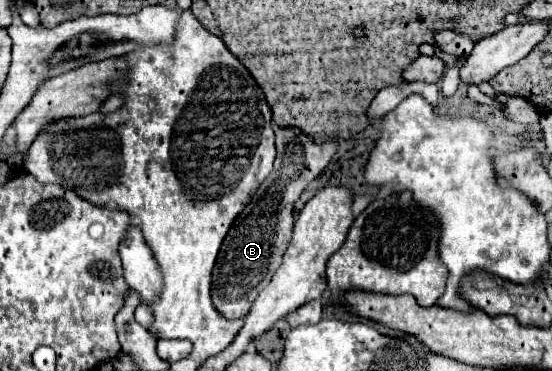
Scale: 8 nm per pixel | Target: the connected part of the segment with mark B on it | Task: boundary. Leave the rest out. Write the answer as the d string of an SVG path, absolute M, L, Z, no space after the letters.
M276 125L274 131L278 149L274 171L258 187L246 209L232 223L212 271L212 301L216 309L228 319L244 317L258 293L270 283L274 271L280 267L284 249L288 247L292 237L294 203L298 201L306 185L316 179L320 171L330 163L336 151L334 143L318 145L298 127Z

